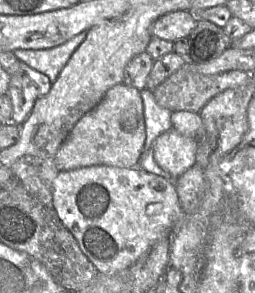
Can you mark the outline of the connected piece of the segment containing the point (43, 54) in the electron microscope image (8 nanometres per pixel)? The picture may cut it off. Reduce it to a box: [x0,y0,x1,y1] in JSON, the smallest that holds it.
[16,32,87,83]

